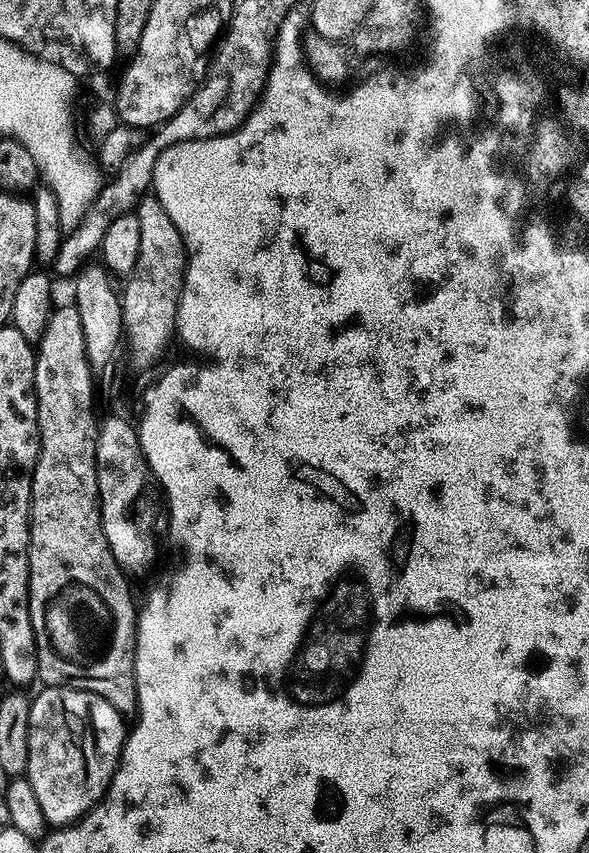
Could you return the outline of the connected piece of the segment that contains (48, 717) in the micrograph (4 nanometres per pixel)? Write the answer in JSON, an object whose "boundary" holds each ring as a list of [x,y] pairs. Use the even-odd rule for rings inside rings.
{"boundary":[[[44,688],[32,700],[32,709],[30,710],[30,722],[28,723],[28,766],[26,777],[28,784],[32,787],[32,796],[36,799],[35,807],[43,814],[45,821],[52,826],[67,826],[75,824],[80,817],[85,816],[91,808],[96,807],[104,798],[104,793],[109,784],[112,783],[112,777],[115,776],[120,759],[121,751],[126,739],[126,727],[120,721],[120,712],[104,696],[99,696],[96,692],[83,692],[80,688]]]}

